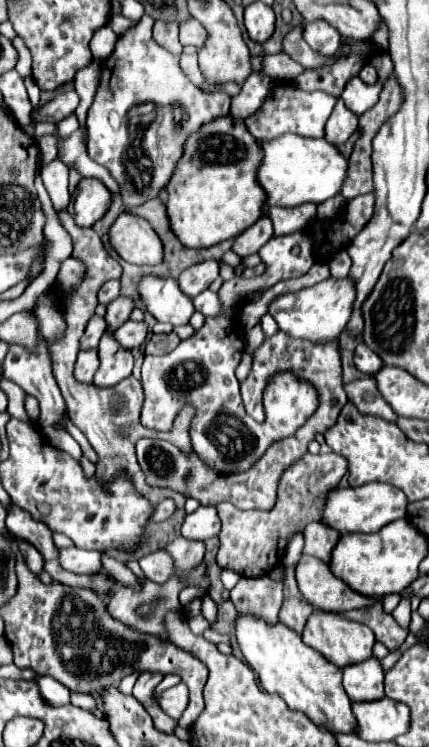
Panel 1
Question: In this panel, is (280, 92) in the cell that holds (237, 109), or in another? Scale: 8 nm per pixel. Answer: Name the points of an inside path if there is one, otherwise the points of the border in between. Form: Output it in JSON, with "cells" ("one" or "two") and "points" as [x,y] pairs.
{"cells":"two","points":[[245,120],[261,108],[269,94],[270,86],[273,86],[275,82]]}

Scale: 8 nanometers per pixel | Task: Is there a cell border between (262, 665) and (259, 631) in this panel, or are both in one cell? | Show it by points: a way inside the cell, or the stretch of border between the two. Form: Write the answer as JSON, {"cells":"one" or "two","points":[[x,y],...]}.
{"cells":"one","points":[[265,660]]}

